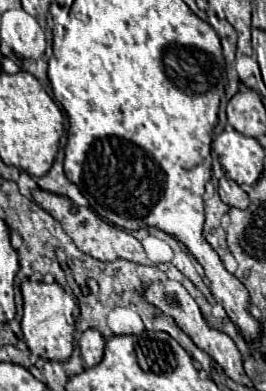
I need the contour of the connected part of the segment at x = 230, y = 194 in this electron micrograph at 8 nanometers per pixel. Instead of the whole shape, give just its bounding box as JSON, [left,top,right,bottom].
[218,178,250,208]

